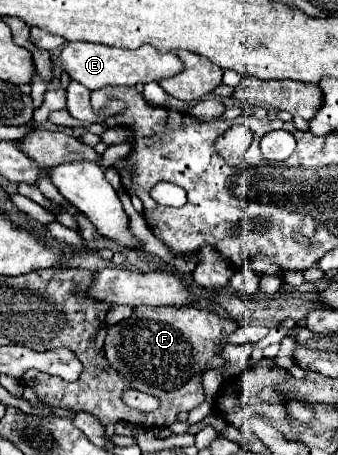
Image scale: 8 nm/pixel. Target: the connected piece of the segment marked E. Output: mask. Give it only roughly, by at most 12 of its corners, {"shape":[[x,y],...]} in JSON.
{"shape":[[68,41],[54,63],[90,91],[160,81],[176,53]]}

